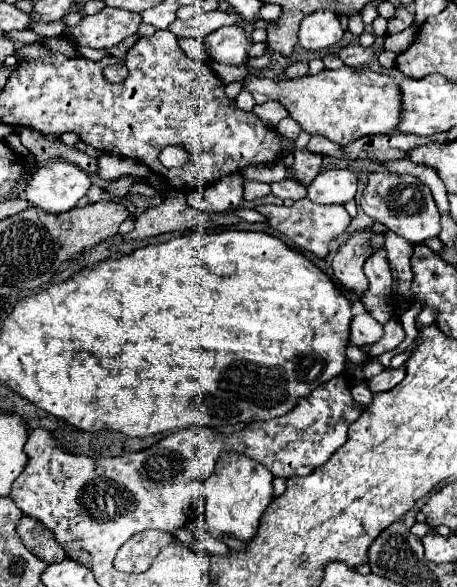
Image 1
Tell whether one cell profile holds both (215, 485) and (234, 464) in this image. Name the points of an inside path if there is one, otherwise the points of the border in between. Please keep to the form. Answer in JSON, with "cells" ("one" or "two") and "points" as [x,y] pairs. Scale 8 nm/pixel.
{"cells":"one","points":[[224,475]]}

